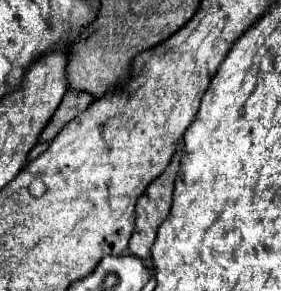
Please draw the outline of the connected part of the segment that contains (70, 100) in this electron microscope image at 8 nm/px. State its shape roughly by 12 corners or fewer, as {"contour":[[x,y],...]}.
{"contour":[[68,90],[42,130],[38,144],[56,134],[92,104],[86,92]]}

